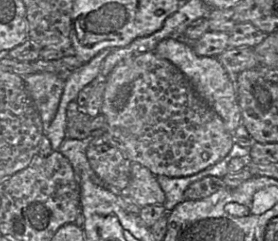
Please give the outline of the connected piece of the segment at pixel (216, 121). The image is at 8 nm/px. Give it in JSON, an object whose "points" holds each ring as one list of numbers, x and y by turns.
{"points":[[154,51,133,55,120,61,105,78,105,82,101,113,106,118,107,133,119,143,119,148,131,162,139,163,148,168,155,176,186,177,196,174,225,158,236,141,234,134,225,128,222,118,196,93,184,73,170,61,156,55]]}

